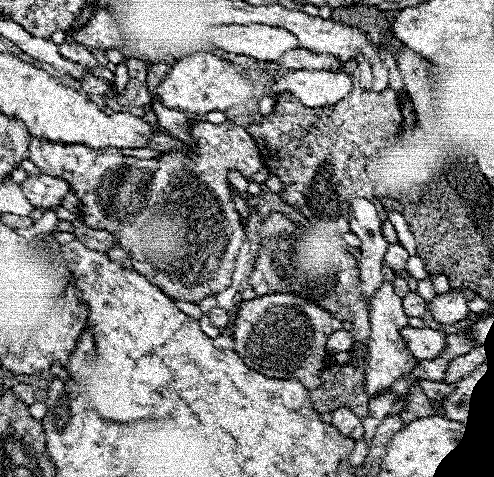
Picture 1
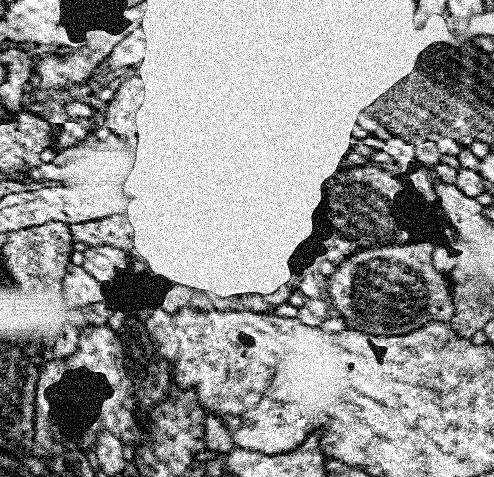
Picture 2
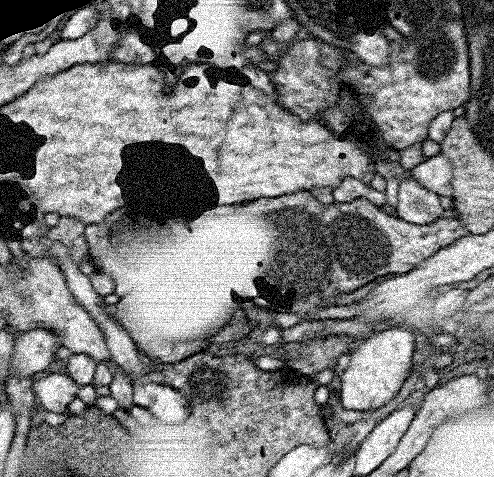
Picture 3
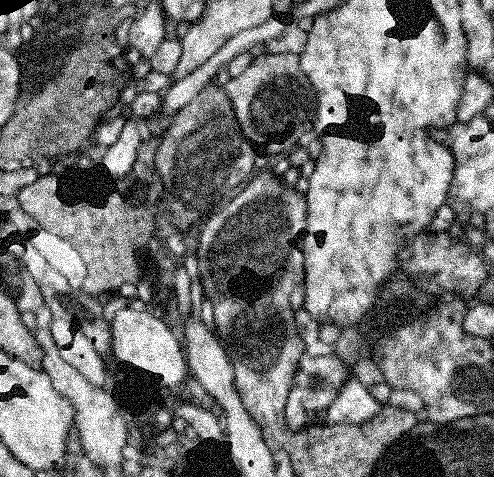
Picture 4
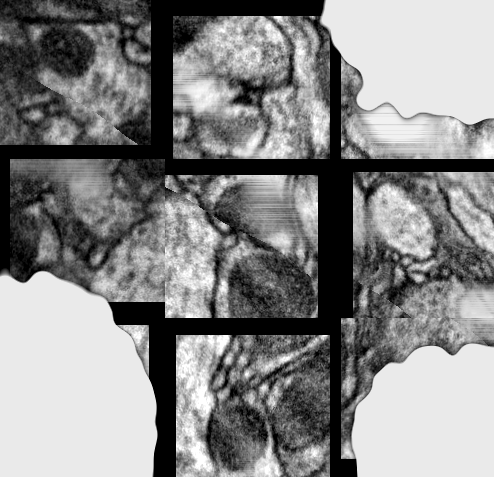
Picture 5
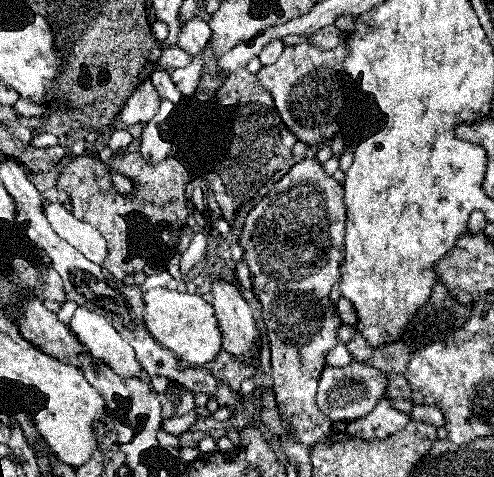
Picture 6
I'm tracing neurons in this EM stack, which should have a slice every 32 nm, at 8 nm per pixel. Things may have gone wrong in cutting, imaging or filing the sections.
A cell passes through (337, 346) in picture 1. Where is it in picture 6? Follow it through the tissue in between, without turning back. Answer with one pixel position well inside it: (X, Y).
(270, 52)

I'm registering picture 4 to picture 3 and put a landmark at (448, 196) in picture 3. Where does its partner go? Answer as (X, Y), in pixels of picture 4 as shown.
(327, 417)

